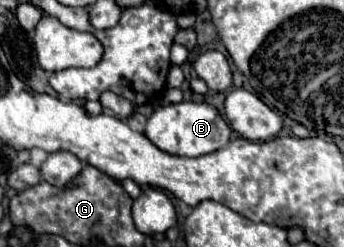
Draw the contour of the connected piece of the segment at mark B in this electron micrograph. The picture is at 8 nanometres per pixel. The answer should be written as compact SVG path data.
M182 101L172 103L164 107L156 107L154 115L146 123L144 135L162 151L170 155L182 155L182 157L200 157L212 151L218 151L228 145L232 129L222 119L218 109L210 103L196 103L196 101Z

